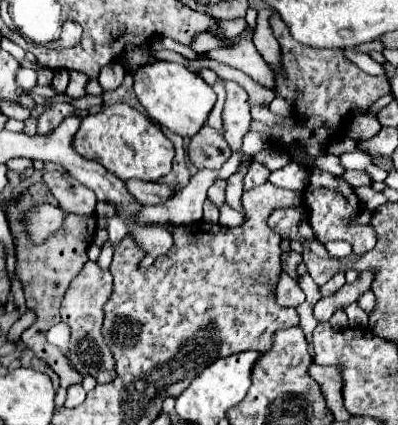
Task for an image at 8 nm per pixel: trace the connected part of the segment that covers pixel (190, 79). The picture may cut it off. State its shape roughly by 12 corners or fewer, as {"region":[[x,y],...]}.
{"region":[[173,62],[137,70],[135,94],[159,126],[193,138],[217,94]]}

